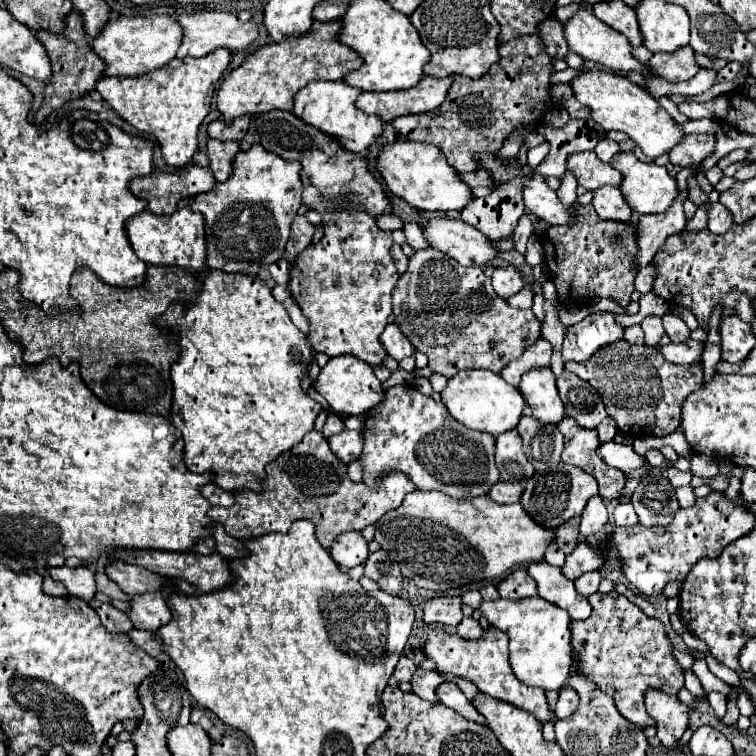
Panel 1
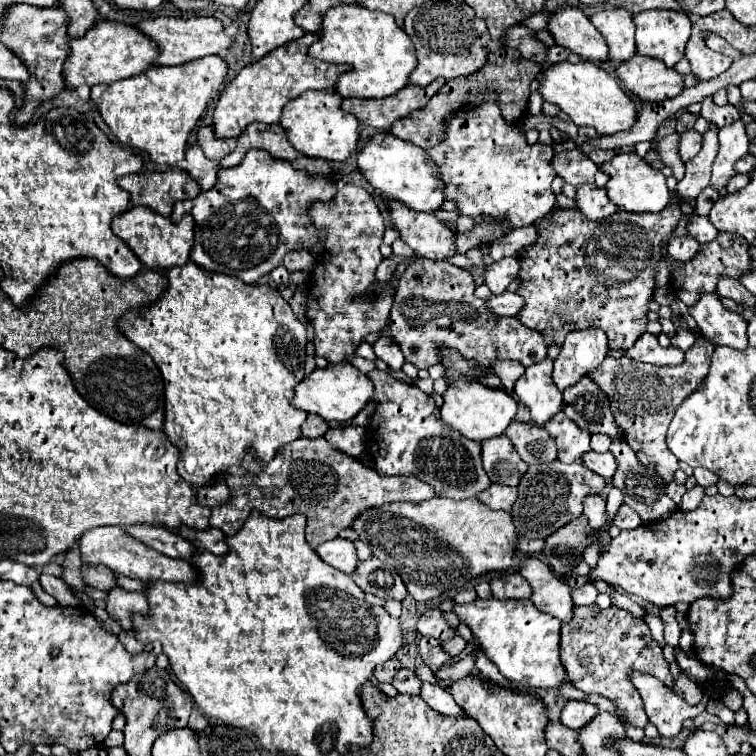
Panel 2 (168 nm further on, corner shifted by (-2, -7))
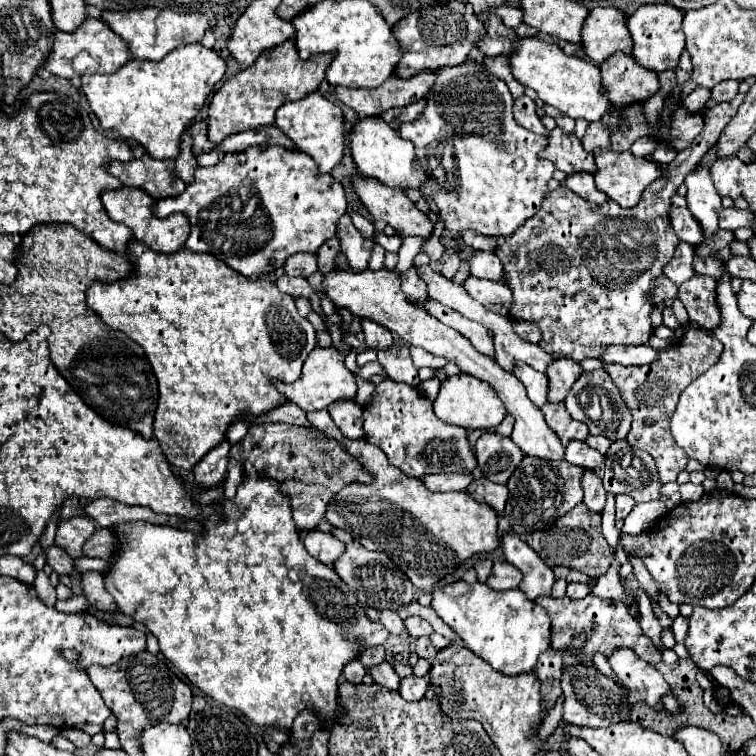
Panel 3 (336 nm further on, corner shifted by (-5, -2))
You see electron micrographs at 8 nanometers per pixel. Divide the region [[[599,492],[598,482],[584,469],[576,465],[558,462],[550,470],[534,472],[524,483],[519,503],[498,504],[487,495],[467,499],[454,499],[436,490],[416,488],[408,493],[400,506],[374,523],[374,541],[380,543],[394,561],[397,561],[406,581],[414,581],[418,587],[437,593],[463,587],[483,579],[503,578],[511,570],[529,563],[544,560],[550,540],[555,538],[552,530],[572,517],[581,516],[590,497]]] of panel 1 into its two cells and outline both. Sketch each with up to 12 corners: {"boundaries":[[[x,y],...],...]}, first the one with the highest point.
{"boundaries":[[[558,462],[527,478],[519,502],[552,531],[581,516],[598,482]],[[416,488],[374,523],[437,593],[544,560],[519,503]]]}

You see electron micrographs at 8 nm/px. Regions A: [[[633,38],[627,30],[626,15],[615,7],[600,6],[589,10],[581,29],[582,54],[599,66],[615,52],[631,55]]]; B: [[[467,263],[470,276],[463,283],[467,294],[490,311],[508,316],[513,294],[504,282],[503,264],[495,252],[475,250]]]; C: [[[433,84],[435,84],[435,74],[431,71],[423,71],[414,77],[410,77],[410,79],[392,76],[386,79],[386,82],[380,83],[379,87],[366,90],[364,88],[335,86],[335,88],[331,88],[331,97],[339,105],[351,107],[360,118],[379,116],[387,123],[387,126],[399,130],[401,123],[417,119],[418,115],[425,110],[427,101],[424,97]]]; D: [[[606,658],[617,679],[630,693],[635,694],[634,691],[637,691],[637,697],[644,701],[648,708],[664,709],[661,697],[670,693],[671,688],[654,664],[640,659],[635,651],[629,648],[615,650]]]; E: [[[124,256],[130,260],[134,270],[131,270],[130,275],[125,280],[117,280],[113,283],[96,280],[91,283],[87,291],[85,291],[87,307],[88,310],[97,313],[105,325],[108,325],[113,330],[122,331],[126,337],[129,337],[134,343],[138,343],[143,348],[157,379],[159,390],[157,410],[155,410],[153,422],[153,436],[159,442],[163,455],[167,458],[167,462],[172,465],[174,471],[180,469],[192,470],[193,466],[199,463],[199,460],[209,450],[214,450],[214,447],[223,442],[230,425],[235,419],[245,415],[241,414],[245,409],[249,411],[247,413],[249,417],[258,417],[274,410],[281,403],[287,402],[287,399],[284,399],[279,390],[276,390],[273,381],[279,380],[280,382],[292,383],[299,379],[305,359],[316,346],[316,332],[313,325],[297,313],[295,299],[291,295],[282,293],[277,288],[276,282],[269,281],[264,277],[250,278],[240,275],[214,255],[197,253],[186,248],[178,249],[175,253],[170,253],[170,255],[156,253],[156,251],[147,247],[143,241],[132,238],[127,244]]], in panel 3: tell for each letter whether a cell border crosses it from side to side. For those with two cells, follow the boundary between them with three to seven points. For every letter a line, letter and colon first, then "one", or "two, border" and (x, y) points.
A: one
B: two, border (470, 276), (490, 280), (503, 280)
C: two, border (424, 98), (410, 102), (405, 106), (383, 110), (377, 115)
D: one
E: one

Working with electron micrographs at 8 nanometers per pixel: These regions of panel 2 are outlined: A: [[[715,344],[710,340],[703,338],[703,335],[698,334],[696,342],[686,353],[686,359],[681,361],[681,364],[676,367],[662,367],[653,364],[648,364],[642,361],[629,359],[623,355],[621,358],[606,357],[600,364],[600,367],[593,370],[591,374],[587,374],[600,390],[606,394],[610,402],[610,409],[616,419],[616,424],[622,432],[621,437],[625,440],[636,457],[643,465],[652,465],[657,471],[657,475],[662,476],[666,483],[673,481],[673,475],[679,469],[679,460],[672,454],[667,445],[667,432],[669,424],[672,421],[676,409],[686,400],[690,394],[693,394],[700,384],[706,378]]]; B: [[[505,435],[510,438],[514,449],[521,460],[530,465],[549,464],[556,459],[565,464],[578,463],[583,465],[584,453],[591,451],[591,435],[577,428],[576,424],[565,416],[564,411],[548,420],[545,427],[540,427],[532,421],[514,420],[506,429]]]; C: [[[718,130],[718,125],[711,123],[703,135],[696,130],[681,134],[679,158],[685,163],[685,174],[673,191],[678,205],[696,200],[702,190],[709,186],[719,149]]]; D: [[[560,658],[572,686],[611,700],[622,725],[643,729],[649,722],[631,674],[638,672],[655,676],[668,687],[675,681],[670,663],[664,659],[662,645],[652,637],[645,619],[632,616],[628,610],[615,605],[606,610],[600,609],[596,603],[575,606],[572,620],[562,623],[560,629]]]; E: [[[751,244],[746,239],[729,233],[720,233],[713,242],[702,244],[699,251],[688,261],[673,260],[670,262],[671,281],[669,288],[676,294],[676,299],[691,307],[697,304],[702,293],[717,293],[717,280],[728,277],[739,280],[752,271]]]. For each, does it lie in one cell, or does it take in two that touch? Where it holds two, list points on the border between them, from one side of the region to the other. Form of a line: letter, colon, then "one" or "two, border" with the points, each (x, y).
A: one
B: two, border (545, 427), (545, 430), (555, 443), (557, 458)
C: two, border (703, 135), (701, 147), (685, 163)
D: one
E: one

